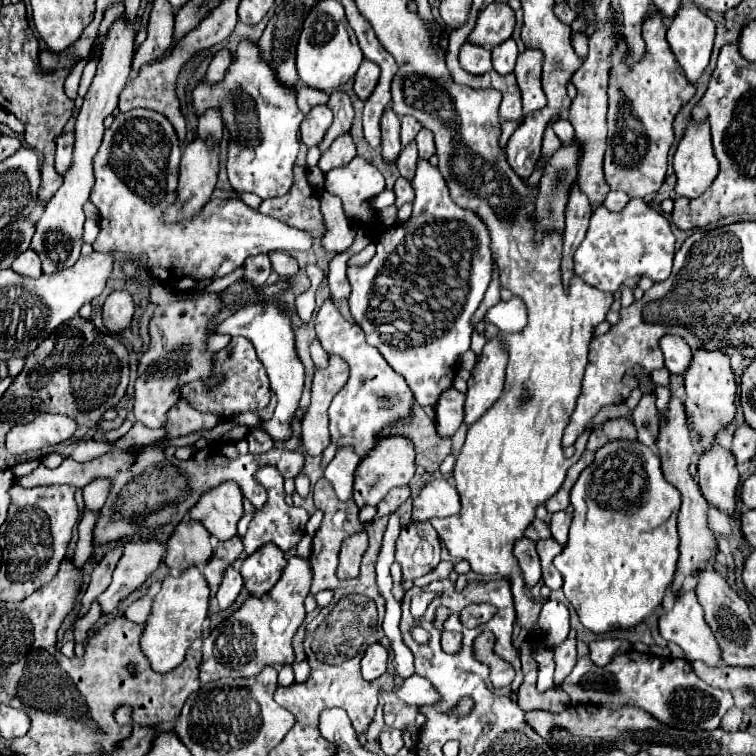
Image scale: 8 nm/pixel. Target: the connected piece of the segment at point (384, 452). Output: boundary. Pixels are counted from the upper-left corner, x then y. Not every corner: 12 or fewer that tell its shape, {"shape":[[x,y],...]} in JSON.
{"shape":[[385,436],[355,472],[353,500],[377,506],[415,474],[411,440]]}

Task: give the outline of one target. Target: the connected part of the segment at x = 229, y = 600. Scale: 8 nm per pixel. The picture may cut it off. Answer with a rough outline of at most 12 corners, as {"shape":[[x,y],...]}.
{"shape":[[227,568],[217,592],[219,608],[227,610],[243,590],[243,578]]}

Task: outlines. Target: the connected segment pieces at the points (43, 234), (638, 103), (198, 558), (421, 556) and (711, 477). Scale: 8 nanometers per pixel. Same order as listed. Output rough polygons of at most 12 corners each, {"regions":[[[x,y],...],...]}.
{"regions":[[[135,22],[109,30],[75,122],[73,162],[35,222],[43,272],[81,256],[103,120],[129,80]],[[645,20],[647,56],[609,76],[605,180],[661,188],[673,120],[695,94]],[[181,522],[167,542],[167,568],[187,570],[211,560],[211,534]],[[429,522],[409,524],[397,540],[403,580],[439,564],[441,540]],[[713,444],[699,460],[705,500],[733,516],[739,472],[733,454]]]}

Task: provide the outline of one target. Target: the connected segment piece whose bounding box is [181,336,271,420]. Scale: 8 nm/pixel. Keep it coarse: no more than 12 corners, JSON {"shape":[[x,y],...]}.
{"shape":[[233,338],[217,352],[209,388],[191,382],[181,398],[229,420],[269,404],[267,372],[253,344]]}

